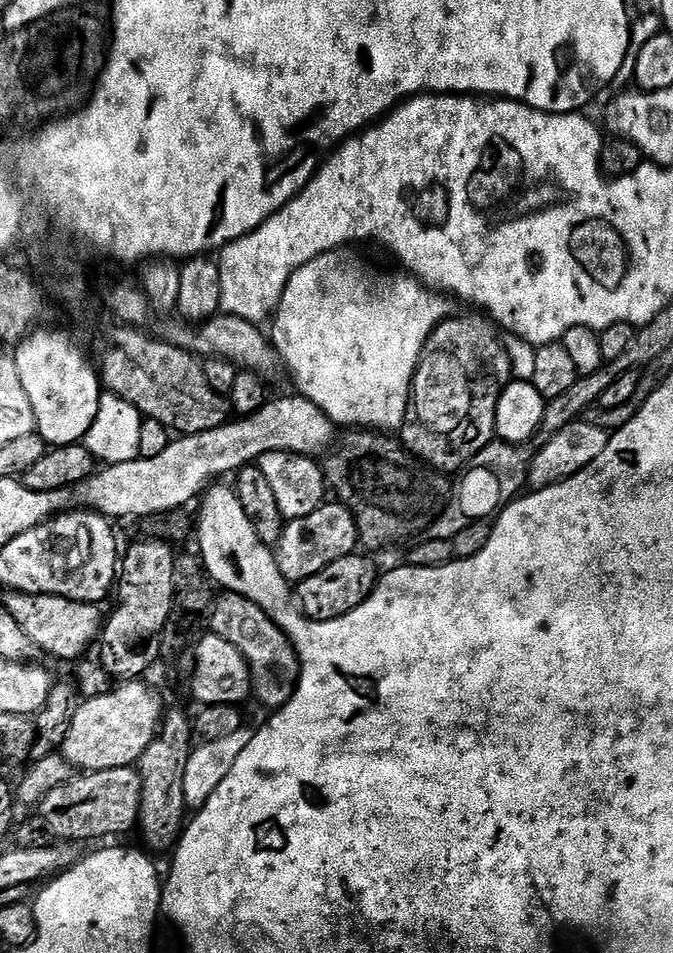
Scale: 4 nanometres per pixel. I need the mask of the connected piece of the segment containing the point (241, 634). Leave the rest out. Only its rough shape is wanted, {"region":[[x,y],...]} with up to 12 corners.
{"region":[[242,594],[212,601],[210,632],[239,650],[252,696],[279,710],[300,660],[266,610]]}

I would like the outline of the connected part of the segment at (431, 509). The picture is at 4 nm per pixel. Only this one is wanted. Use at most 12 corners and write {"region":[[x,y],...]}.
{"region":[[345,432],[322,467],[359,543],[427,533],[453,481],[395,435]]}

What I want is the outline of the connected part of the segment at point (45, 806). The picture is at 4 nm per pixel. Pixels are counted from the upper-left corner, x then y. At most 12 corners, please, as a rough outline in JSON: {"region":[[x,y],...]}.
{"region":[[135,767],[84,772],[50,790],[38,816],[57,841],[133,831]]}

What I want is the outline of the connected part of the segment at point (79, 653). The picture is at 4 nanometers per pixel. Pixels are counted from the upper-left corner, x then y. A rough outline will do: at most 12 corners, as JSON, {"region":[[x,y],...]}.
{"region":[[9,591],[2,608],[44,656],[76,662],[101,605]]}

